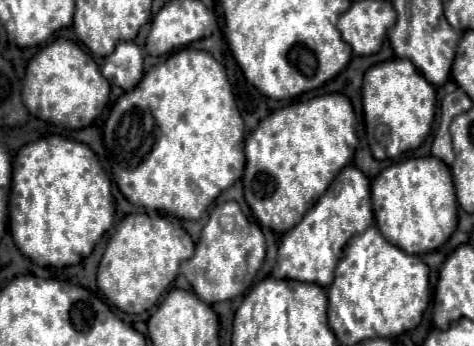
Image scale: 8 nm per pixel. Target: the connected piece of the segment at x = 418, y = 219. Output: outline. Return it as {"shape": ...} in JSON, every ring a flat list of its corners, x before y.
{"shape":[[435,156,397,162,377,174,371,182,371,200,377,228,407,254,427,254,437,250,457,226,457,200,449,166]]}

